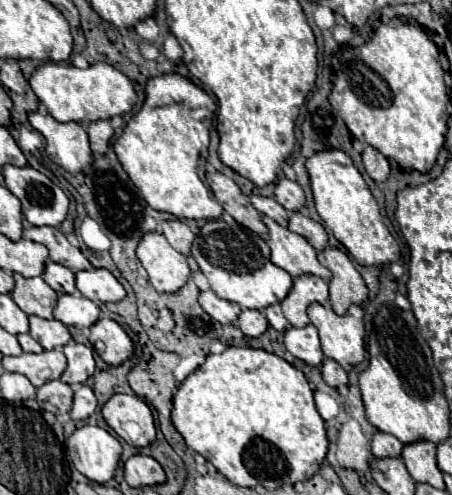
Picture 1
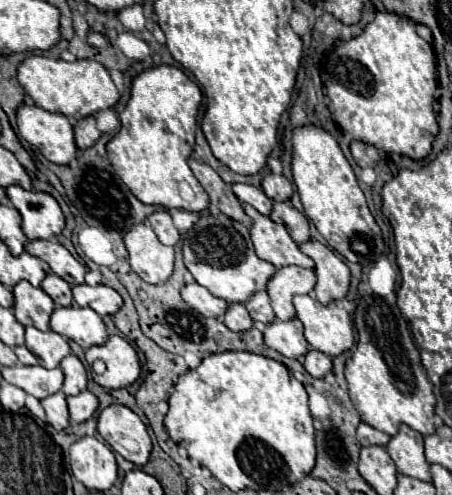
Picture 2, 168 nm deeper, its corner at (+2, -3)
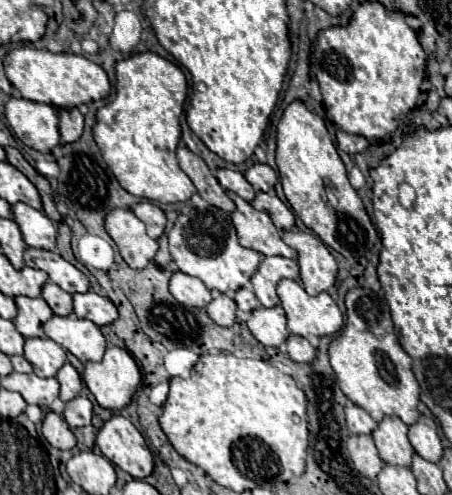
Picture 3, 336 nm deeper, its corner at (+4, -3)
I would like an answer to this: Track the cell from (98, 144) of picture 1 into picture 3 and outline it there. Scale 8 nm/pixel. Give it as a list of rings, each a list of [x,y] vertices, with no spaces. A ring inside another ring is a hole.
[[[78,108],[58,110],[58,130],[62,142],[78,140],[82,134],[82,126],[84,126],[84,116],[80,114]]]

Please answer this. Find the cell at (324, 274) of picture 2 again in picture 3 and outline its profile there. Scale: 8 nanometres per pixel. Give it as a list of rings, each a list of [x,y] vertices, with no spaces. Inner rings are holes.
[[[284,230],[282,240],[298,252],[300,282],[306,292],[316,296],[318,292],[326,292],[334,286],[338,264],[316,234]]]

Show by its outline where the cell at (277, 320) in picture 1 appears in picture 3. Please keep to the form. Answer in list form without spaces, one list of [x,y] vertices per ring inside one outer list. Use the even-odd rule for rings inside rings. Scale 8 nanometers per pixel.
[[[238,288],[234,292],[234,302],[240,310],[244,312],[250,312],[250,308],[258,308],[258,298],[254,296],[254,292],[250,292],[250,288]]]

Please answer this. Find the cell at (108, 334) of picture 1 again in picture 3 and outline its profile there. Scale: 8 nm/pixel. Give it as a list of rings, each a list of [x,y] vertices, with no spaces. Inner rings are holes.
[[[108,346],[102,362],[86,362],[84,366],[84,382],[104,410],[126,408],[140,380],[138,364],[118,346]]]

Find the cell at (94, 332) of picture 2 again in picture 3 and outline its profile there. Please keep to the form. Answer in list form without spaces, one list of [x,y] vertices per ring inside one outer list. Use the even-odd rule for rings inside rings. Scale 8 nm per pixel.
[[[76,314],[64,318],[52,316],[44,324],[44,334],[74,354],[80,362],[100,362],[106,350],[106,340],[100,328],[90,320],[78,318]]]

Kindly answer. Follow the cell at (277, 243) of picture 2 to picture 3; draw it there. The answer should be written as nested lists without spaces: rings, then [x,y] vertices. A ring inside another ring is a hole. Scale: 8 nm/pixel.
[[[230,190],[226,194],[236,204],[236,210],[232,212],[232,224],[236,228],[238,242],[242,246],[252,248],[264,256],[286,256],[286,258],[296,260],[298,252],[294,252],[294,248],[282,242],[280,230],[274,226],[274,222],[270,220],[266,212],[252,208],[250,202],[242,200],[238,194]]]

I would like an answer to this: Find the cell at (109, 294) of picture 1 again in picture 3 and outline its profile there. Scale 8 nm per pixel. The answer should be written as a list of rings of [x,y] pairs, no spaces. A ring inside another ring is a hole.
[[[96,292],[74,294],[74,314],[78,318],[86,318],[94,322],[96,326],[112,324],[118,318],[116,306],[108,298],[98,296]]]

